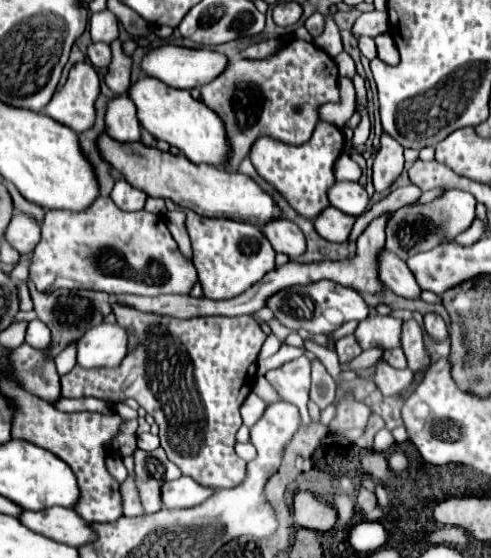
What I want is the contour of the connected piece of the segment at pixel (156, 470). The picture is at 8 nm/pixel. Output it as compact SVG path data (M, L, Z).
M163 448L153 452L135 450L135 480L141 494L141 502L145 512L159 512L163 508L161 486L167 480L175 480L181 476L181 470L169 462Z

